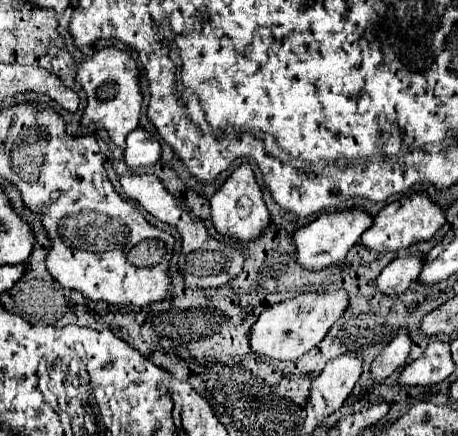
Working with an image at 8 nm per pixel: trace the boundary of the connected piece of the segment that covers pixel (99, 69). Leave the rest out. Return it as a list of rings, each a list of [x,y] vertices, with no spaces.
[[[102,48],[98,50],[90,60],[78,66],[76,72],[76,84],[82,86],[82,90],[88,96],[88,104],[82,116],[82,124],[100,124],[112,138],[116,146],[124,146],[126,134],[138,128],[138,116],[142,108],[142,94],[138,86],[138,68],[136,62],[122,50],[116,48]]]

